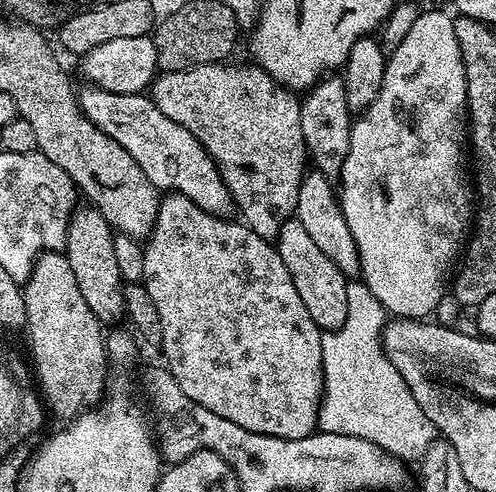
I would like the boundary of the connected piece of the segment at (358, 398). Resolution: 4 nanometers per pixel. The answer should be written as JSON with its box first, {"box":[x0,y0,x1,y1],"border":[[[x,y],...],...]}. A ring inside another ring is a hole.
{"box":[317,280,439,460],"border":[[[360,280],[347,281],[347,320],[338,330],[322,333],[323,348],[323,380],[325,390],[321,393],[321,404],[317,407],[317,430],[322,434],[342,434],[343,436],[359,436],[389,454],[402,460],[420,460],[425,450],[439,438],[437,429],[427,420],[423,408],[415,404],[415,396],[411,396],[411,388],[395,372],[395,364],[385,355],[381,347],[381,334],[385,331],[387,312],[379,300]]]}

